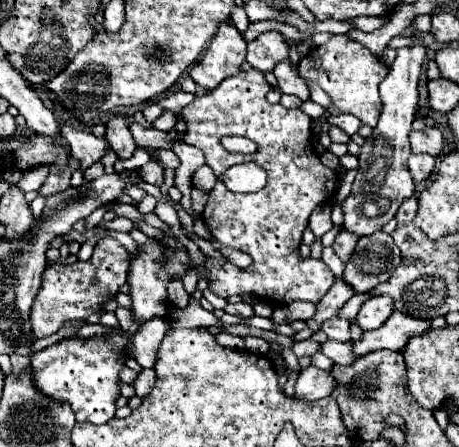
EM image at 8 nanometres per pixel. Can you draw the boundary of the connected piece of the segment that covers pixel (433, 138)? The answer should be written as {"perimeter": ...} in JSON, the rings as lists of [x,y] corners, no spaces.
{"perimeter":[[[427,127],[427,131],[411,131],[409,141],[413,153],[427,153],[431,157],[439,157],[443,153],[443,135],[437,127]]]}

